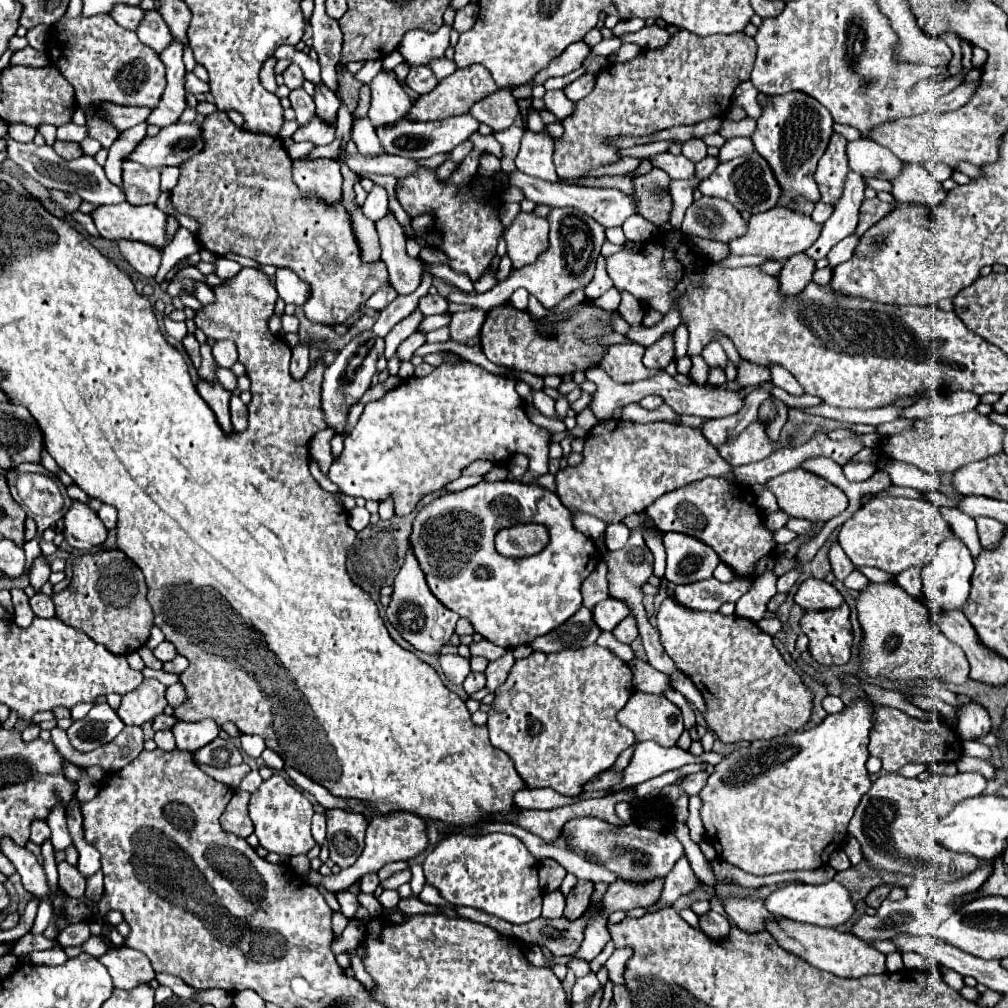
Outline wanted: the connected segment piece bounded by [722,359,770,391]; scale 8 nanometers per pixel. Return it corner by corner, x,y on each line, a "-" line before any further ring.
740,359
736,379
728,381
726,385
722,385
722,389
740,391
742,387
748,387
748,385
756,387
756,385
760,385
764,381
770,381
770,371
766,367
758,367
756,363
746,363
746,359

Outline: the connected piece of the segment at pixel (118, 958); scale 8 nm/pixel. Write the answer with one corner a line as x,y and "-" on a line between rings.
129,947
109,950
98,960
108,967
118,989
132,989
140,983
152,981
156,975
156,971
150,967
150,959

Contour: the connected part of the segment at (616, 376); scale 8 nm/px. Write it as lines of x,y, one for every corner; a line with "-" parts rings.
636,343
612,345
604,355
600,367
618,383
636,383
663,370
650,370
642,362
645,348

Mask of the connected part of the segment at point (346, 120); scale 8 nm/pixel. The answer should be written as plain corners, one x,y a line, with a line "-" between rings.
340,103
340,109
338,109
336,119
338,119
338,131
336,131
336,137
342,137
342,139
344,139
344,143
342,143
342,147
344,147
346,141
350,139
350,129
352,129
352,115
350,115
346,103

